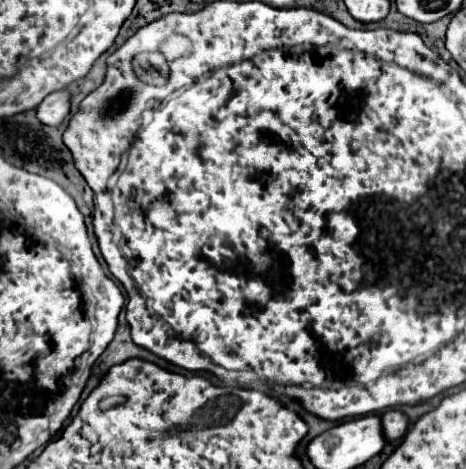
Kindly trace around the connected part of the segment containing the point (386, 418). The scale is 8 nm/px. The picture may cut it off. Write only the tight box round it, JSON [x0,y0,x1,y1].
[382,409,408,441]

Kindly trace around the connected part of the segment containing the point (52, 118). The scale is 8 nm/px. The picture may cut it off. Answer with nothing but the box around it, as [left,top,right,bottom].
[36,89,72,125]

